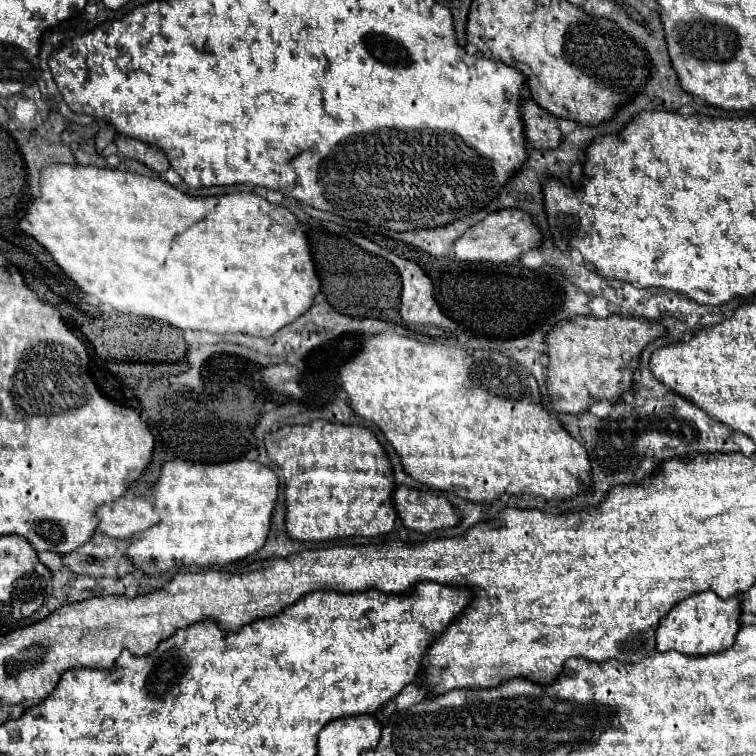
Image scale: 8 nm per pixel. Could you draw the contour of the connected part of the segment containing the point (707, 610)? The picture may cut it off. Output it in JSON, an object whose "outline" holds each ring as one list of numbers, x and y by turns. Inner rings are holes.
{"outline":[[701,592,693,594,693,598,687,598,681,602,681,606,675,606,659,624,657,628,657,650,677,650,687,656,705,656,715,654,719,650,725,650,733,646,737,630,741,630,741,596,735,598,717,598,713,592]]}

